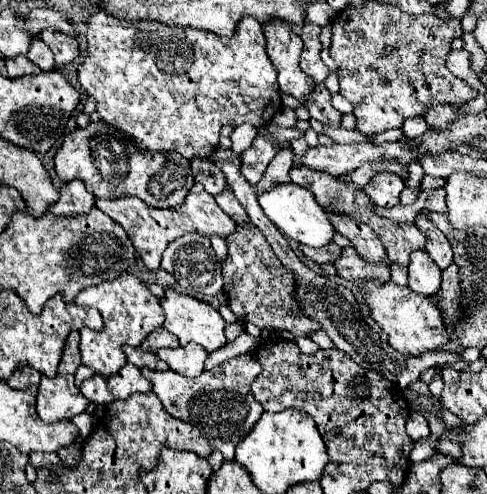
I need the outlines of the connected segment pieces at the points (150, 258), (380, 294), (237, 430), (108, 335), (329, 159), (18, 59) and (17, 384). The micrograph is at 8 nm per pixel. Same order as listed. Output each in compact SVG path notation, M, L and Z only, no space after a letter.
M202 184L192 186L192 190L188 192L184 204L180 204L176 208L168 208L168 210L152 208L152 206L144 204L140 198L96 200L96 206L126 230L126 234L130 236L132 244L136 246L136 250L140 252L144 264L150 270L156 270L160 266L160 258L162 258L162 252L168 246L168 242L172 242L174 238L180 238L186 232L200 232L204 236L212 236L212 234L228 236L228 234L232 234L236 230L234 220L214 202L212 196L208 196L208 192L204 192Z
M368 280L368 282L358 282L358 286L366 292L366 302L372 310L372 318L388 334L390 344L398 352L406 356L420 356L426 352L442 350L442 346L450 342L448 328L442 320L442 312L436 306L434 298L420 296L412 292L408 286L396 286L392 282L386 282L382 286L376 280Z
M242 354L232 358L232 362L224 362L212 370L202 372L196 378L180 376L178 372L154 372L142 368L142 376L152 382L152 392L160 398L164 408L178 420L184 420L196 428L204 428L202 436L212 444L214 450L220 450L226 460L234 460L234 448L240 440L248 436L252 426L262 416L264 408L254 400L250 392L250 384L262 372L260 364L252 354Z
M122 274L120 278L112 282L102 282L98 286L86 288L76 296L78 306L94 306L100 310L104 318L104 330L80 330L80 354L82 364L92 368L96 374L112 376L116 374L124 364L126 356L122 352L122 346L140 346L144 338L148 338L154 330L158 330L164 324L164 312L160 308L158 298L134 276L134 274Z
M364 142L364 144L332 144L332 146L308 148L308 152L298 160L306 168L324 170L334 176L344 176L346 172L362 166L364 162L380 160L380 158L400 160L402 164L408 166L410 162L418 160L418 154L404 150L398 142L388 142L378 148Z
M14 56L12 60L4 60L6 62L6 70L10 78L20 78L26 74L40 74L40 68L36 68L36 64L32 64L26 56Z
M24 364L24 366L18 366L14 370L14 374L6 382L8 382L8 386L12 386L16 390L24 390L24 388L28 388L32 384L38 384L40 378L42 378L40 372L36 372L32 366L26 366Z

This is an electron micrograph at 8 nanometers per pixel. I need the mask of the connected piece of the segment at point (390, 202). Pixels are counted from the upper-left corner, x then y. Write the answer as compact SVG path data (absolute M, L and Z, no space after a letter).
M382 172L382 174L376 174L368 186L364 188L366 194L372 198L372 202L376 206L382 206L382 208L392 208L400 202L400 192L404 188L404 180L396 174L388 174L388 172Z

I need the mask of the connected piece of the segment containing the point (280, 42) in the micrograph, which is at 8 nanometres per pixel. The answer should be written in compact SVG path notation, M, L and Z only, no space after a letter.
M272 20L272 24L264 24L264 36L268 40L268 56L278 68L280 92L292 94L302 102L314 88L314 82L300 68L300 36L292 30L290 24L280 24L278 20Z

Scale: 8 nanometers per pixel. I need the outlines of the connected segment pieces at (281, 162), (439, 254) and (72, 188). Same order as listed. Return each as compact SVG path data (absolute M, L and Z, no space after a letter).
M282 148L282 152L276 154L276 158L274 158L274 160L270 162L270 166L266 168L264 178L256 184L258 194L266 192L266 190L272 186L272 182L290 182L290 176L288 176L290 168L292 168L290 148Z
M420 210L416 214L416 220L414 220L414 226L424 232L424 236L428 238L426 240L426 252L430 254L430 258L438 264L440 270L448 268L452 264L452 246L450 242L444 238L444 234L428 220L428 210Z
M82 180L66 182L60 190L60 200L50 206L52 214L86 214L94 206L94 196L84 188Z

